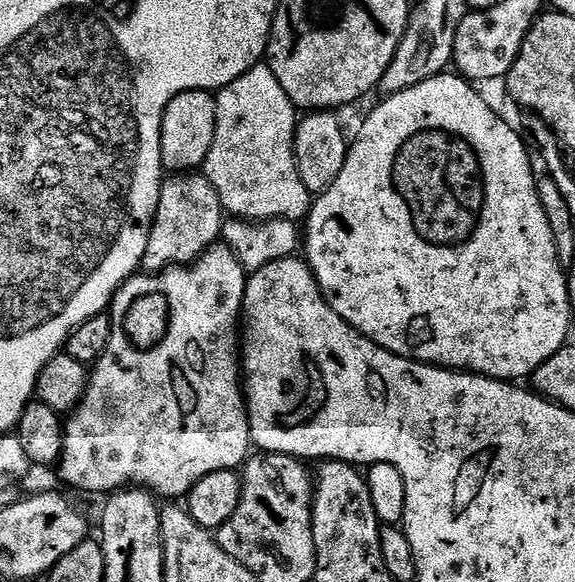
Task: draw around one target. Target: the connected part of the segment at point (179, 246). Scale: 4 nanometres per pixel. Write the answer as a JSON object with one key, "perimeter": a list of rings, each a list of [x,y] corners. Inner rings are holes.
{"perimeter":[[[172,173],[164,177],[153,206],[142,265],[148,271],[157,272],[168,266],[191,263],[218,241],[224,219],[225,213],[215,187],[202,173]]]}

